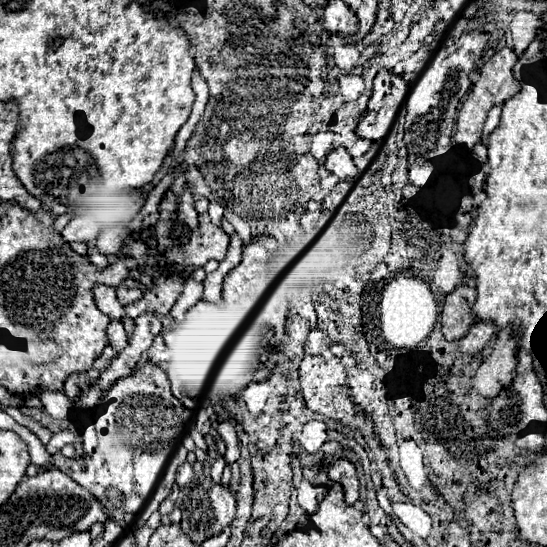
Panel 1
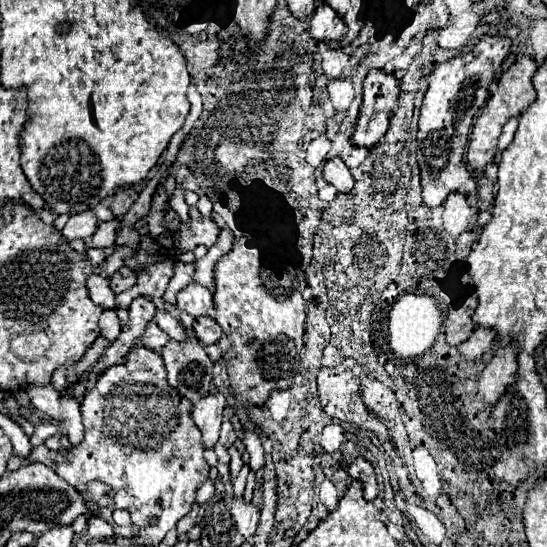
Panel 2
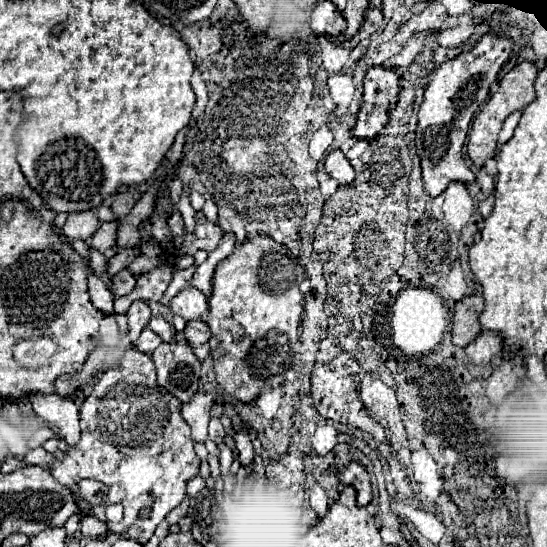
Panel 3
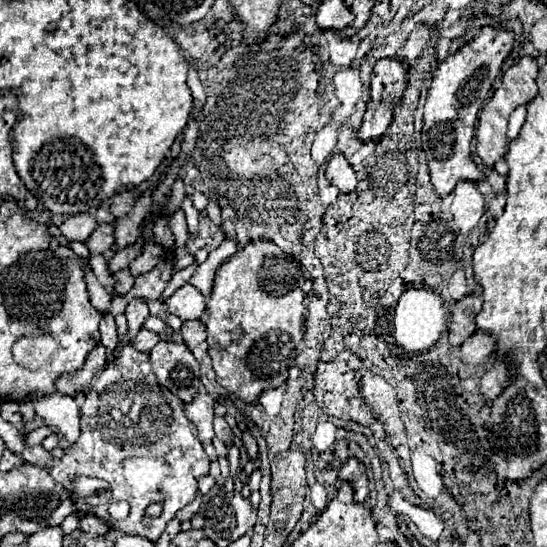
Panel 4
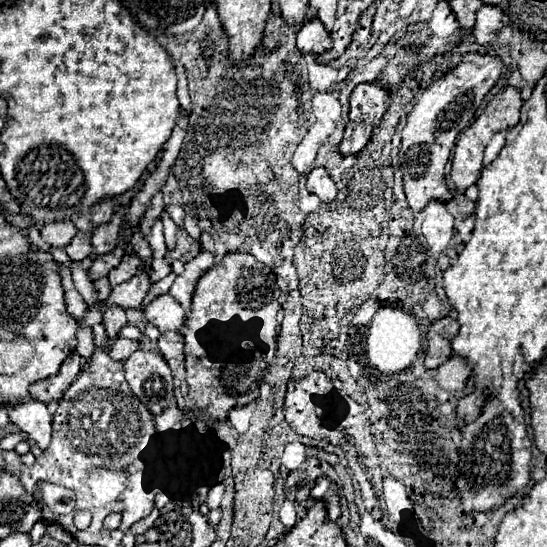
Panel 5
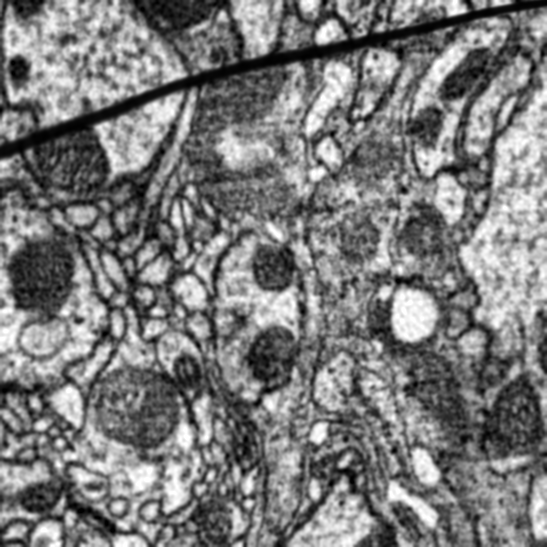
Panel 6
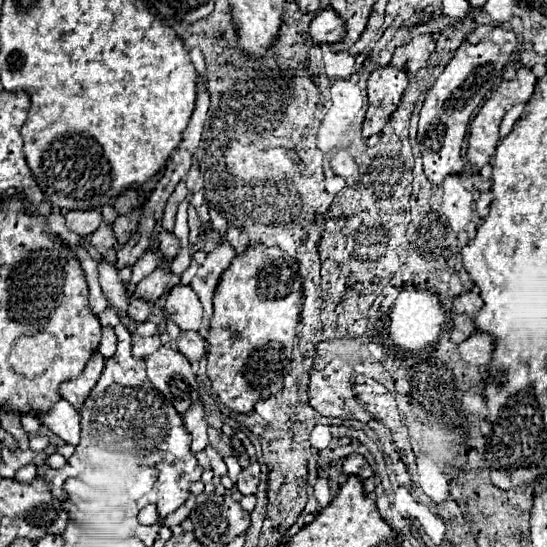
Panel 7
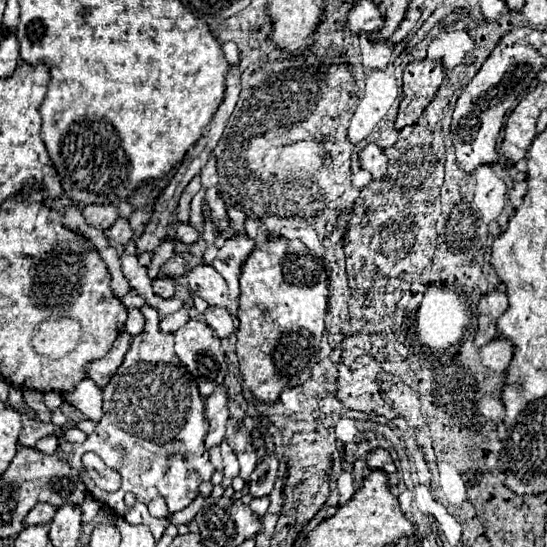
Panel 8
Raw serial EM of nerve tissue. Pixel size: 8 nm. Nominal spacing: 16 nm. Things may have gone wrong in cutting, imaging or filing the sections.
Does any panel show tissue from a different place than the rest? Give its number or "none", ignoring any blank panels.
none

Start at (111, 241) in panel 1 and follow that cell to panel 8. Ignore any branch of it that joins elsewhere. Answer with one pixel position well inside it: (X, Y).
(121, 232)

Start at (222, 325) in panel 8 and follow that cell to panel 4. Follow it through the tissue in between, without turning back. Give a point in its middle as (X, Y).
(194, 333)

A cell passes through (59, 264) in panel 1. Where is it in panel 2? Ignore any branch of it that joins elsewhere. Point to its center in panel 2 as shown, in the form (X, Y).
(11, 276)

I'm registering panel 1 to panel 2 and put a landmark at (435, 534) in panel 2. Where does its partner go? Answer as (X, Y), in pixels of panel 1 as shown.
(421, 527)

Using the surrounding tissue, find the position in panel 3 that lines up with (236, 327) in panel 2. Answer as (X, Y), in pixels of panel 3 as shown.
(227, 327)

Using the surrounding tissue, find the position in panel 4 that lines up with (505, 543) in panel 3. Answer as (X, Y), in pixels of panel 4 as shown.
(507, 539)

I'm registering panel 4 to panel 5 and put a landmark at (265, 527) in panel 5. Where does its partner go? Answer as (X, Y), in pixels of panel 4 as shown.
(299, 509)

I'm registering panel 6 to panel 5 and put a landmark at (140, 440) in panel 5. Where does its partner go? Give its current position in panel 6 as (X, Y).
(175, 427)

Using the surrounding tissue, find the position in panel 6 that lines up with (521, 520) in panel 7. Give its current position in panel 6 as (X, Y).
(519, 505)

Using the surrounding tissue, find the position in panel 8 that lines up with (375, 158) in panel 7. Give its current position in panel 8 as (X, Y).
(405, 151)

